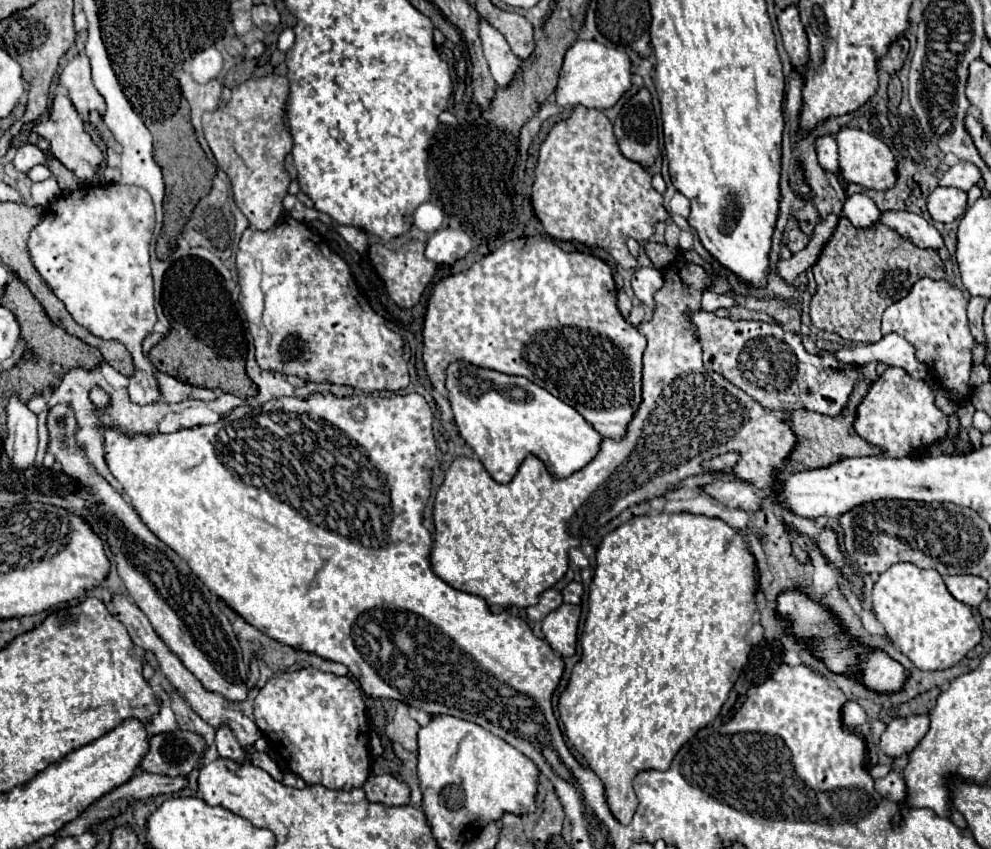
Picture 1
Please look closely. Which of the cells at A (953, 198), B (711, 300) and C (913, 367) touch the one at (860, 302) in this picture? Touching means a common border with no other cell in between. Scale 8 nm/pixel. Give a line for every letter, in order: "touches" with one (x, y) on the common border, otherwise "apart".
A: apart
B: apart
C: touches (874, 342)

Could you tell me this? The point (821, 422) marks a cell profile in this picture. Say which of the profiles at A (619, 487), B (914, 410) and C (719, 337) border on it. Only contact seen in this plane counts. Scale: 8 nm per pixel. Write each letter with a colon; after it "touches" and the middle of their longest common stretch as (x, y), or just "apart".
A: touches (797, 441)
B: touches (855, 429)
C: touches (826, 414)

